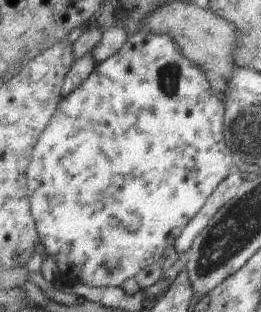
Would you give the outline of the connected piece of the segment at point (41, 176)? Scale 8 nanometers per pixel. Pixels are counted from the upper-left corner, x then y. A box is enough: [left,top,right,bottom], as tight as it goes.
[28,29,237,287]

